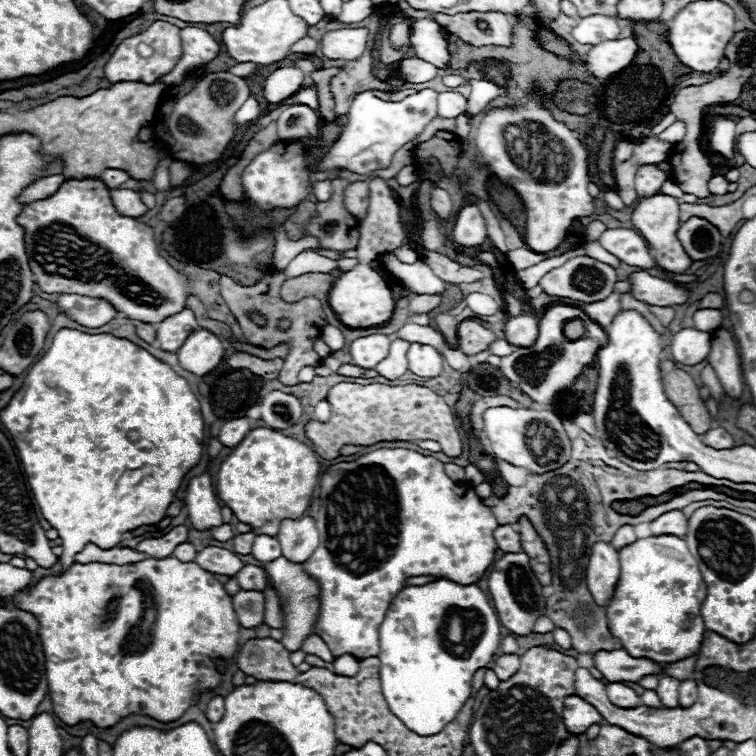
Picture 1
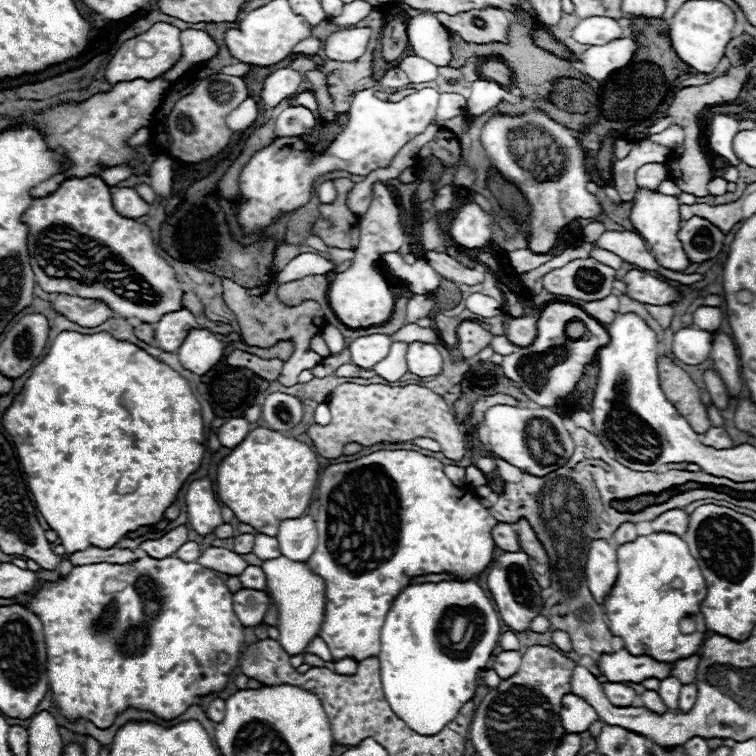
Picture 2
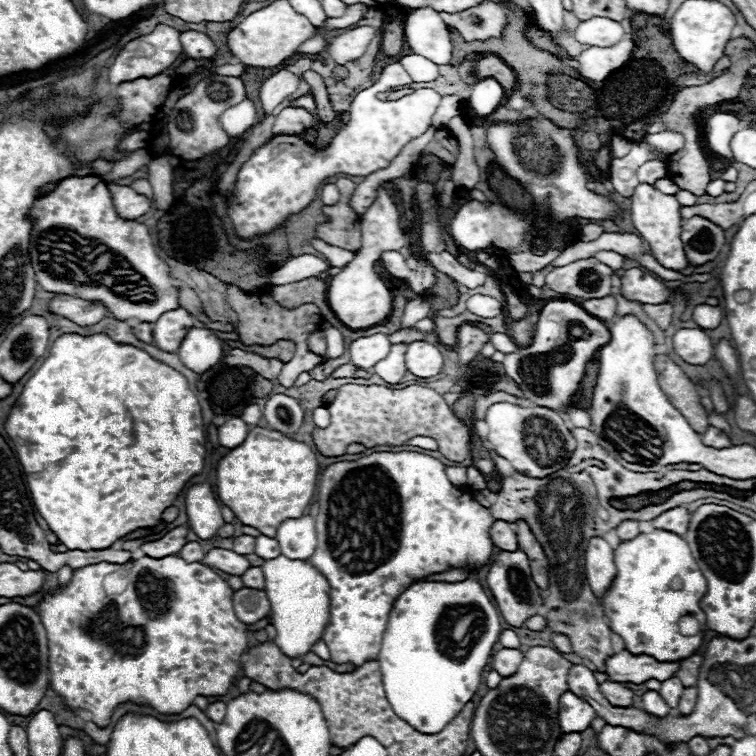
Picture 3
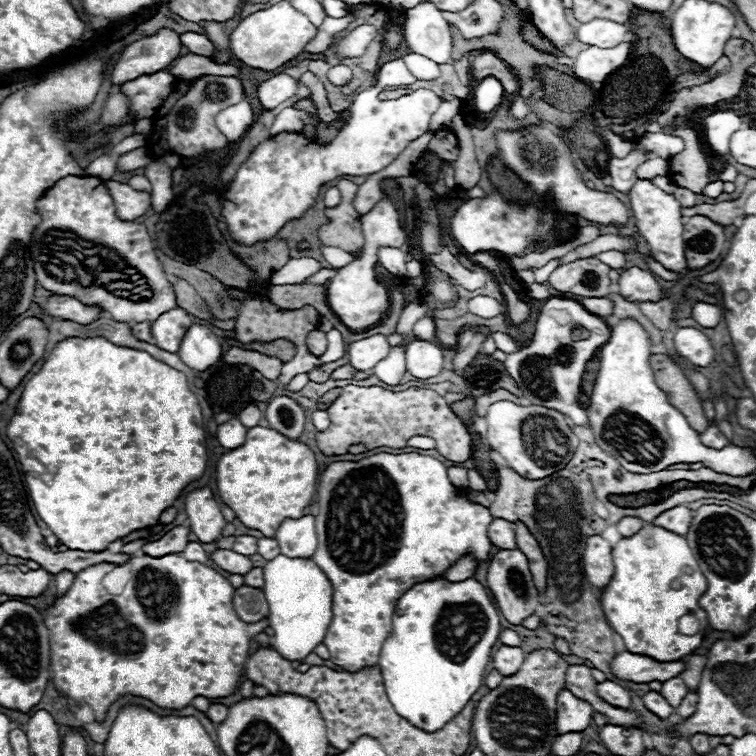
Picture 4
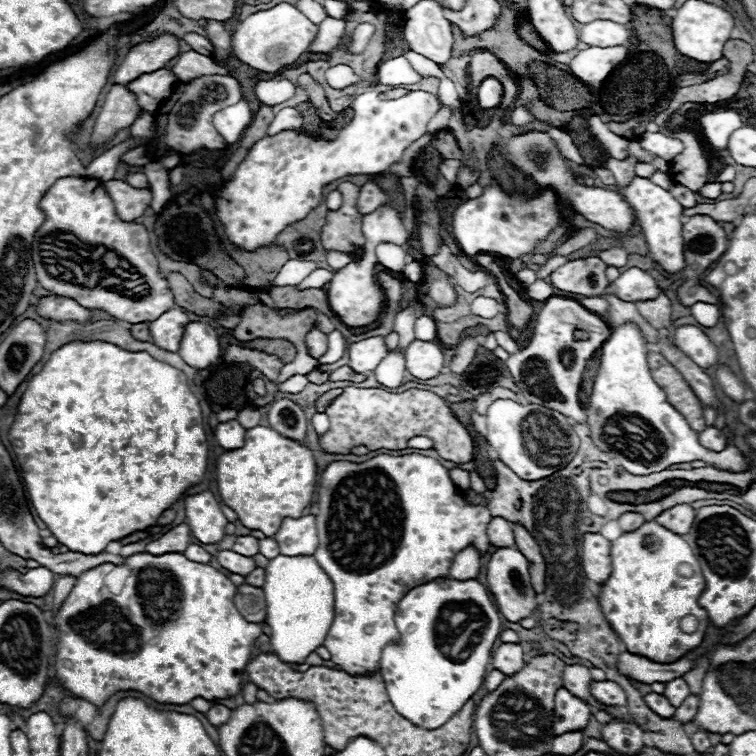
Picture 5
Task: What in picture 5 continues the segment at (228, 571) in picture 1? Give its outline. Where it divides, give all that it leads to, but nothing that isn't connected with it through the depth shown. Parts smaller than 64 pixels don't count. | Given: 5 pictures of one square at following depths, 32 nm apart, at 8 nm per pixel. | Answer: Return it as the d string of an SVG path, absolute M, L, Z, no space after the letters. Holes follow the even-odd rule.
M220 550L220 552L214 554L214 558L222 568L226 568L226 570L230 570L234 574L242 574L242 576L250 574L256 568L252 558L242 556L238 552L232 552L232 550Z

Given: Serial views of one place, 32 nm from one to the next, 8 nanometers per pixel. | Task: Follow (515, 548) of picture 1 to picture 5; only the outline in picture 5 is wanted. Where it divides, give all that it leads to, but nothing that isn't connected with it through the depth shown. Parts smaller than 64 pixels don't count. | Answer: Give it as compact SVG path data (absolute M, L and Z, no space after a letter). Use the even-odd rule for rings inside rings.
M492 518L488 524L488 540L492 546L516 546L514 542L514 532L512 532L512 522L504 518Z

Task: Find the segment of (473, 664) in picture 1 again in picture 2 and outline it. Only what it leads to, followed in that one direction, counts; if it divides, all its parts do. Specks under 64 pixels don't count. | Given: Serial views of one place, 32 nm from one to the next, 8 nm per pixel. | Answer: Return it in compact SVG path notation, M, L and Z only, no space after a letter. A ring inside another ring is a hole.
M426 582L406 586L392 602L380 634L380 678L384 698L408 728L422 736L438 734L476 692L476 674L488 668L500 642L500 616L476 582Z

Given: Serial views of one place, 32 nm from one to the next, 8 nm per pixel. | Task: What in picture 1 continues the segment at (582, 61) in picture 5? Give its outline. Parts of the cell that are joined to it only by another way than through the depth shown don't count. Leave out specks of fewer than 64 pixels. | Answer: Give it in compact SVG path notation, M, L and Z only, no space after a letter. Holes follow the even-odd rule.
M632 36L620 40L606 40L596 44L588 54L584 54L584 68L592 76L606 80L608 74L620 72L632 64L638 54L638 44Z

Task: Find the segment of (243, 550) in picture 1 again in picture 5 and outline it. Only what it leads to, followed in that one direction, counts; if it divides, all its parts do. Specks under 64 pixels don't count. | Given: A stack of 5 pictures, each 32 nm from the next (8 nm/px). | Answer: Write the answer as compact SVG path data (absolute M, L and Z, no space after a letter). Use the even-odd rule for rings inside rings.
M238 536L232 550L236 550L238 554L254 556L254 554L258 554L258 538L254 538L254 536Z

